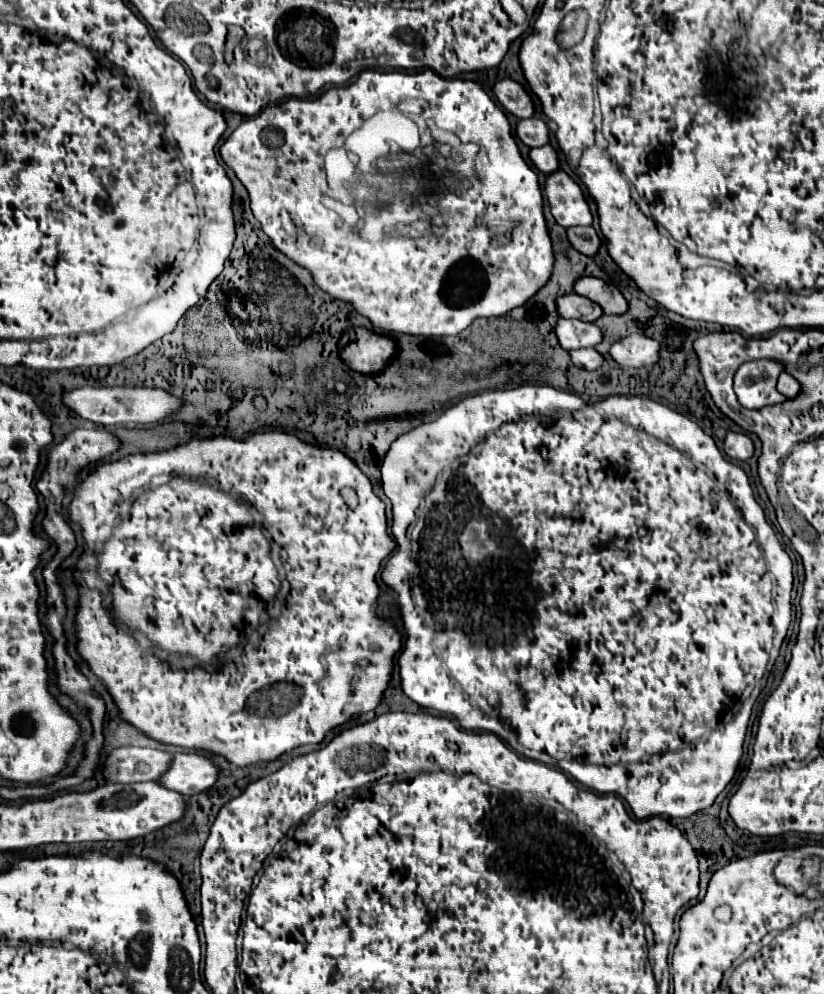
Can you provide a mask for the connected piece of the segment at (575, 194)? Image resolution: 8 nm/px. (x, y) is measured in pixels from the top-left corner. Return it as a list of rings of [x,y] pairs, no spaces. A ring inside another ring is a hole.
[[[558,170],[546,178],[544,190],[550,202],[550,212],[560,226],[592,226],[594,216],[588,200],[572,176],[568,176],[564,170]]]

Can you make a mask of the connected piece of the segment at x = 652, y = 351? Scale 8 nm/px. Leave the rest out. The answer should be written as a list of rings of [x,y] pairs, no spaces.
[[[630,334],[618,340],[610,354],[622,368],[650,368],[660,358],[660,342],[646,334]]]

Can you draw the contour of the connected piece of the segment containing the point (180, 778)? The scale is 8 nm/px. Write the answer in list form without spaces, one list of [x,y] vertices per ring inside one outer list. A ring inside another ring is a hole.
[[[190,750],[190,752],[178,752],[174,756],[170,770],[158,782],[170,790],[194,796],[202,790],[212,788],[218,776],[220,768],[208,756]]]

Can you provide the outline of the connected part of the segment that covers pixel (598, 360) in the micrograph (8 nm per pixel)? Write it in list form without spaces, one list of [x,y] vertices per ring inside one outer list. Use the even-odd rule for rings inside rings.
[[[580,348],[580,350],[572,350],[570,352],[570,356],[572,356],[572,362],[576,364],[576,366],[580,366],[580,368],[586,368],[586,370],[598,370],[606,360],[604,360],[604,356],[598,352],[598,350],[594,350],[594,348]]]

